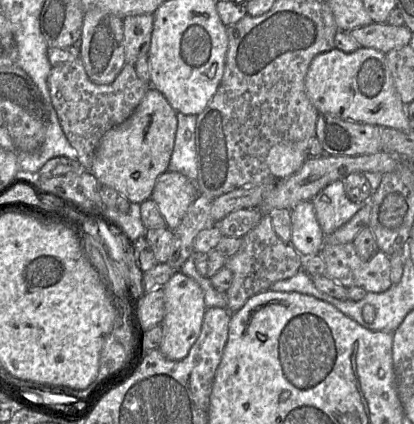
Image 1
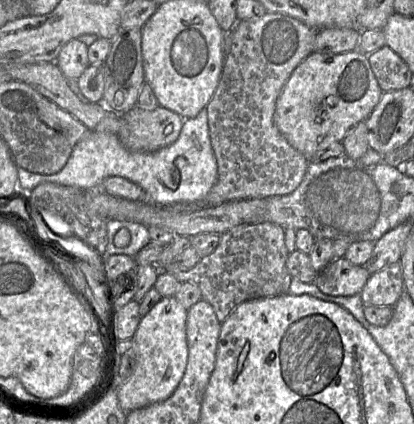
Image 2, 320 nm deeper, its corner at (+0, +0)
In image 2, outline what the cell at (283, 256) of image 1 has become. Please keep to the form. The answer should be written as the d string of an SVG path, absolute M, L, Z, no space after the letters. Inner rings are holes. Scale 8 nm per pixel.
M267 221L241 224L221 234L216 249L211 254L201 258L193 268L180 270L175 266L168 266L162 271L169 272L180 283L188 281L195 283L201 290L201 300L207 301L213 307L218 320L223 322L239 304L245 301L288 293L292 278L286 267L288 255L283 227Z

